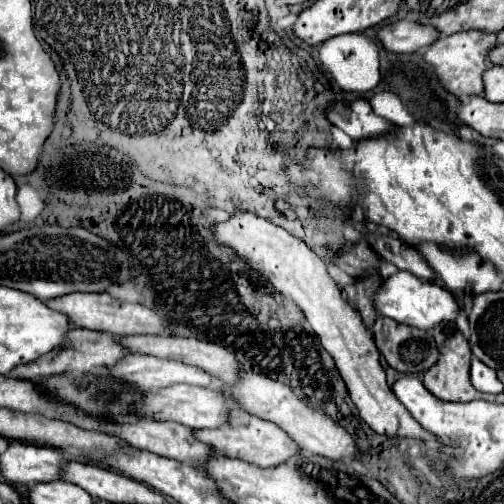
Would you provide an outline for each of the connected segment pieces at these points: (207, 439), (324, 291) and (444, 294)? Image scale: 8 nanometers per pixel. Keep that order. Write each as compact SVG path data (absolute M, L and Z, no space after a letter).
M232 408L232 422L224 424L224 428L202 428L202 430L194 430L196 436L200 436L200 440L204 440L204 444L210 444L212 448L216 448L216 452L230 456L230 458L240 458L246 462L252 462L260 468L268 468L268 466L278 466L282 462L286 462L290 456L298 454L298 446L296 442L276 424L260 420L256 416L250 416L248 412L240 410L240 408Z
M244 212L230 216L226 222L212 224L210 232L218 244L232 248L250 264L252 270L266 276L282 296L292 298L302 308L306 320L318 334L322 346L332 354L340 370L340 376L348 386L350 398L360 410L360 418L372 430L386 436L394 436L396 432L396 436L434 442L434 436L420 428L420 424L416 424L416 420L412 420L406 408L396 400L394 392L386 384L386 374L378 360L378 348L370 332L366 330L360 314L348 306L340 288L330 278L326 264L302 240L294 238L284 228L278 228L260 216Z
M396 272L390 278L386 278L374 296L374 304L378 314L420 330L430 330L440 322L454 322L460 312L460 306L452 296L452 292L428 280L420 280L410 272Z

